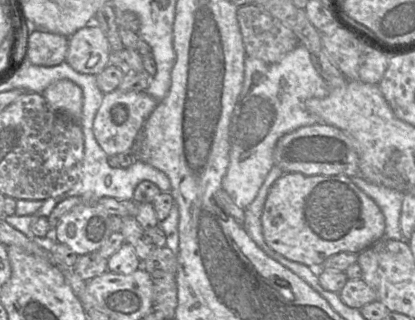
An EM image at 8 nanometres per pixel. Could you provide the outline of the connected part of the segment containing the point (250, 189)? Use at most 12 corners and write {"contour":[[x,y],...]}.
{"contour":[[302,44],[274,64],[246,55],[222,188],[240,208],[277,140],[324,123],[330,90]]}

